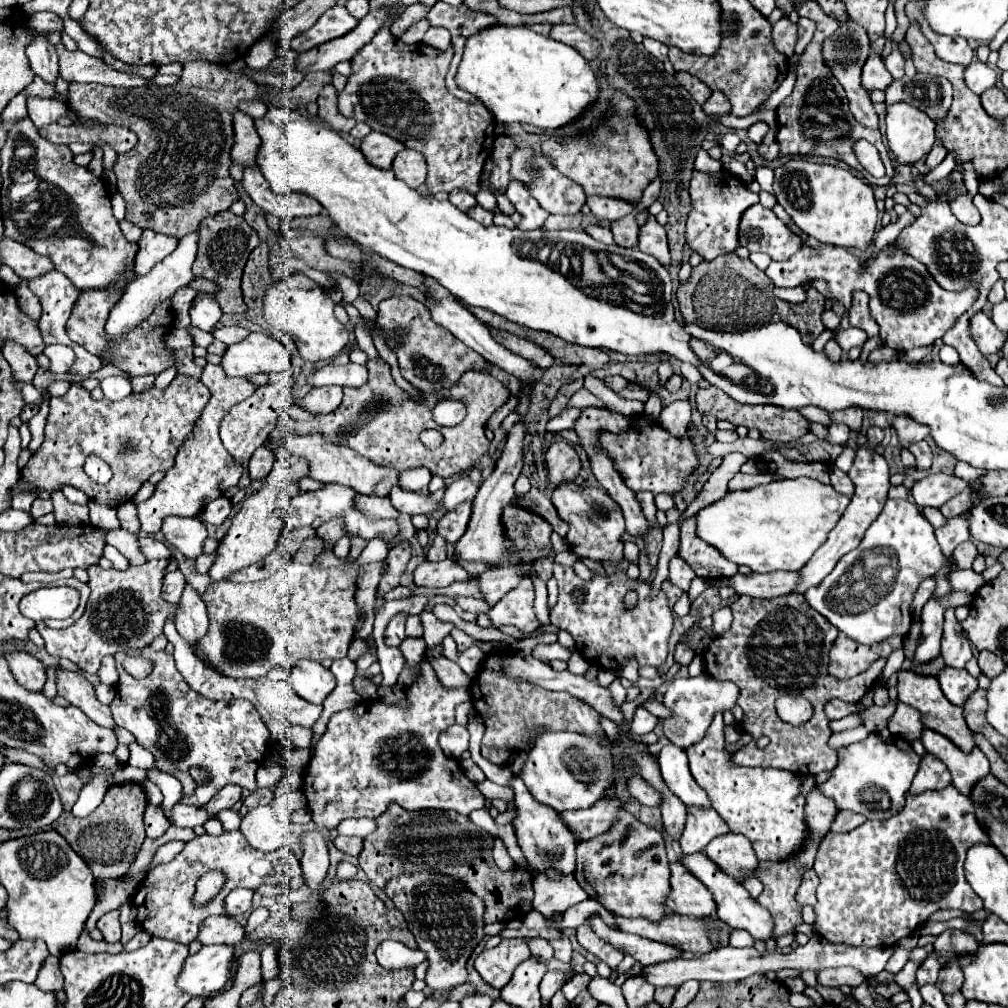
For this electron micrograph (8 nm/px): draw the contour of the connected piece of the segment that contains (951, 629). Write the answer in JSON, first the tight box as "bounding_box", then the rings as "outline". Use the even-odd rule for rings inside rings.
{"bounding_box":[942,607,972,669],"outline":[[[948,607],[944,613],[944,635],[942,635],[942,651],[944,663],[954,669],[964,669],[964,665],[972,659],[972,645],[968,643],[956,615],[954,607]]]}

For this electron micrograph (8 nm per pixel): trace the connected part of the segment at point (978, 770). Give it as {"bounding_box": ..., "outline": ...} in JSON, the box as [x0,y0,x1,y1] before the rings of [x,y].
{"bounding_box":[922,729,990,795],"outline":[[[924,729],[922,743],[928,753],[938,757],[950,769],[952,785],[964,795],[970,795],[972,785],[976,785],[980,777],[986,777],[990,773],[988,759],[980,749],[974,749],[970,755],[964,755],[952,741],[944,739],[940,733],[934,733],[930,729]]]}

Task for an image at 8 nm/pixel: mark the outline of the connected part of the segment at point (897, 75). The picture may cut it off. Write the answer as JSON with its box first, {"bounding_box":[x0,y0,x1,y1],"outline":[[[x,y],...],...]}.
{"bounding_box":[884,51,905,79],"outline":[[[892,51],[892,53],[886,57],[884,65],[892,75],[893,79],[900,79],[905,74],[905,60],[900,51]]]}

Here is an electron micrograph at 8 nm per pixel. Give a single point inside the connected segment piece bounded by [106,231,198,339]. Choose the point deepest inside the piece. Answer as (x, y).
(142, 295)

